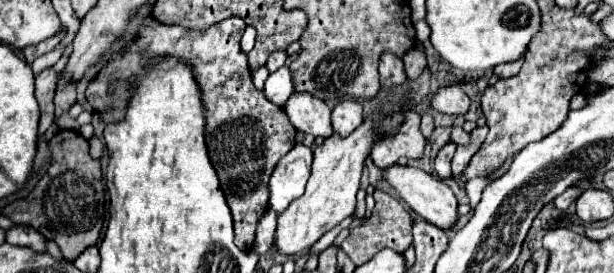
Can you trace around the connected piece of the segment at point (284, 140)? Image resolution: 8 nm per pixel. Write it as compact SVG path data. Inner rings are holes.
M146 17L138 27L138 39L124 43L120 53L114 53L102 65L96 79L90 81L86 99L100 115L100 121L110 125L124 119L134 87L140 83L140 77L146 75L158 61L164 57L178 57L192 65L194 79L202 93L202 105L206 109L204 137L208 157L216 169L220 187L234 217L236 245L242 251L250 251L256 239L256 225L268 211L268 179L274 171L274 165L278 165L278 161L294 147L296 127L286 117L284 109L274 107L270 101L266 101L264 93L254 87L248 57L240 49L244 29L246 23L240 17L230 17L202 31L166 25L154 17Z

